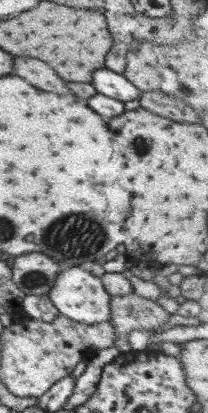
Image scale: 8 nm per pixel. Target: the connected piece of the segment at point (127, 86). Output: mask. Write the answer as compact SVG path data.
M109 69L95 71L93 85L97 93L103 93L117 101L133 101L141 95L140 91L123 74L109 71Z

